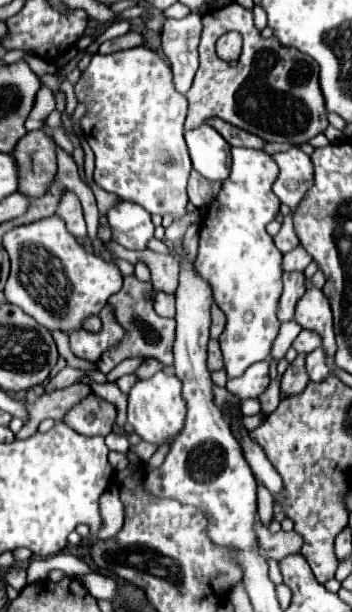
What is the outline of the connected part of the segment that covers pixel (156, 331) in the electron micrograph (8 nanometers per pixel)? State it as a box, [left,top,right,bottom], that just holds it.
[96,275,174,373]

